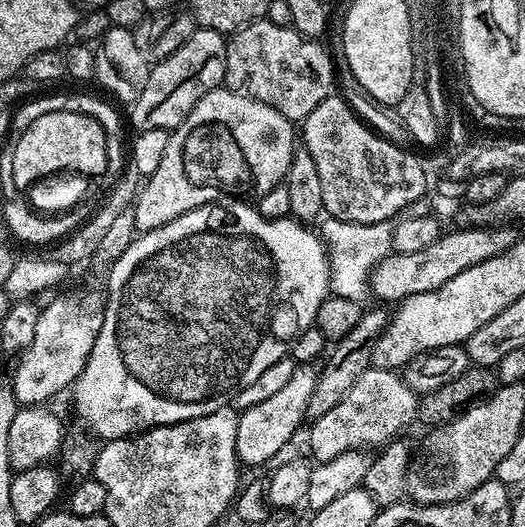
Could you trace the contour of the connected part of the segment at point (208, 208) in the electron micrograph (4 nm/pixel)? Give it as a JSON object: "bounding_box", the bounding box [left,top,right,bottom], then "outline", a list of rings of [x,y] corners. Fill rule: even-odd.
{"bounding_box":[74,203,331,442],"outline":[[[212,203],[210,205],[202,205],[199,209],[189,211],[185,215],[181,215],[177,219],[173,219],[169,223],[165,223],[161,227],[157,227],[148,233],[138,234],[128,249],[123,252],[121,259],[117,259],[117,263],[111,268],[109,276],[106,278],[105,284],[105,304],[103,307],[103,322],[101,323],[101,331],[97,335],[97,343],[93,343],[93,351],[89,355],[89,359],[85,363],[85,367],[81,371],[81,375],[76,379],[74,388],[79,389],[79,405],[85,412],[91,413],[91,421],[89,420],[89,428],[93,430],[104,442],[115,441],[119,437],[130,437],[145,429],[156,429],[159,425],[175,425],[179,421],[188,421],[194,417],[201,415],[209,415],[213,411],[230,406],[235,396],[237,396],[239,389],[248,387],[255,379],[260,378],[262,374],[273,363],[286,358],[289,353],[289,346],[295,338],[312,328],[315,324],[315,316],[317,315],[317,307],[321,307],[321,303],[329,296],[331,287],[330,281],[330,263],[327,256],[327,247],[323,242],[320,234],[313,228],[308,227],[304,222],[291,217],[282,217],[281,219],[273,219],[272,221],[267,217],[262,217],[258,208],[247,206],[247,203]]]}

